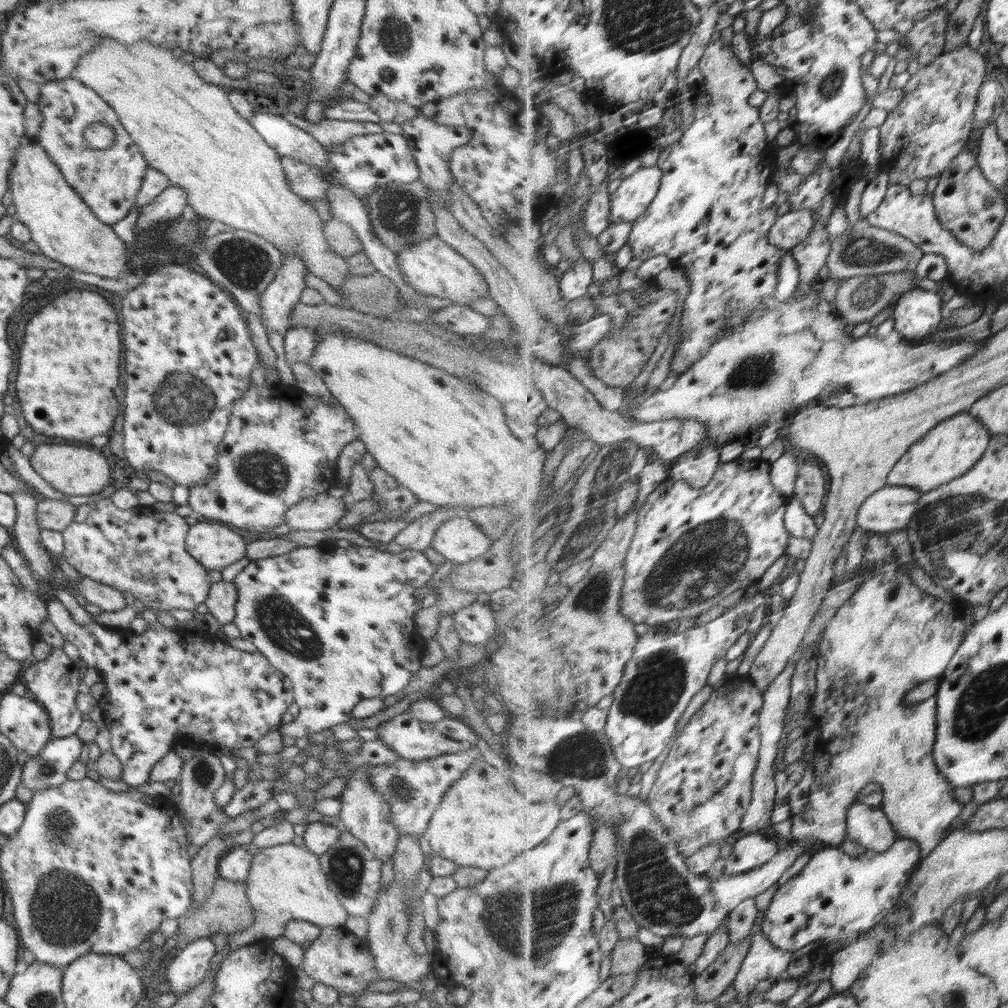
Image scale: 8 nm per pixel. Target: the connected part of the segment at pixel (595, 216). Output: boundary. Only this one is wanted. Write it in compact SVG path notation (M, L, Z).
M609 176L602 182L588 203L585 217L588 232L595 237L603 235L615 222L612 220L612 201Z

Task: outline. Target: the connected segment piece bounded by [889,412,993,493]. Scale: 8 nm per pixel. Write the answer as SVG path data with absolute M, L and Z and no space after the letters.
M971 412L951 416L912 445L889 476L890 486L916 487L923 493L970 472L987 454L993 434L988 425Z

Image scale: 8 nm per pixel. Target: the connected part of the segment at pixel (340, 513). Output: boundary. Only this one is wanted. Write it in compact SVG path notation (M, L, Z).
M320 493L291 506L285 514L285 524L296 530L328 530L345 515L344 501Z

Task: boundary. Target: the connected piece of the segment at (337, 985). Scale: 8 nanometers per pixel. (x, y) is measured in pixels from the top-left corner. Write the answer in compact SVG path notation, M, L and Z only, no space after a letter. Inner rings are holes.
M321 927L320 936L305 949L301 969L315 982L335 988L342 996L361 994L370 982L381 979L366 939L356 937L344 927Z

